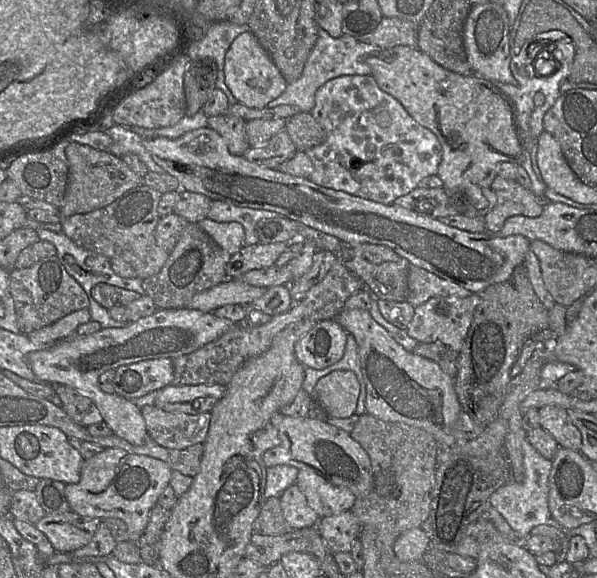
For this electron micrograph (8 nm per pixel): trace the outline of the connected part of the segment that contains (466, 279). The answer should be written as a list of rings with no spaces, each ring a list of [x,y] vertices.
[[[208,127],[189,131],[176,139],[143,138],[143,145],[154,162],[179,181],[181,189],[238,207],[277,212],[335,236],[342,244],[387,246],[411,265],[452,281],[471,293],[480,294],[490,285],[508,280],[514,269],[523,265],[531,248],[531,241],[522,235],[500,237],[487,231],[471,233],[394,203],[385,205],[319,186],[308,178],[257,165],[243,156],[231,154],[224,138]]]

